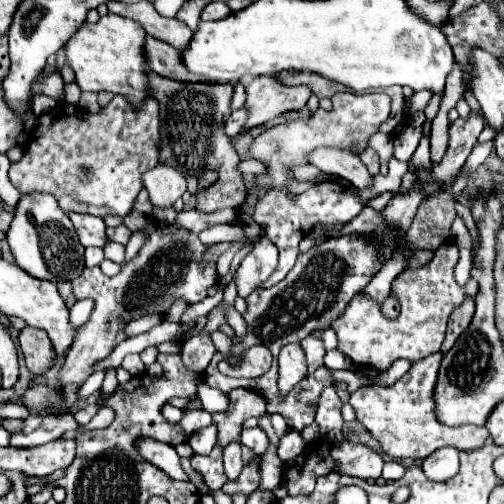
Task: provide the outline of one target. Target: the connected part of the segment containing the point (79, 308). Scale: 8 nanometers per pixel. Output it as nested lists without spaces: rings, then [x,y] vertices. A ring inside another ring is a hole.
[[[91,299],[80,300],[73,305],[73,307],[70,309],[70,323],[74,328],[79,328],[85,322],[87,322],[93,306],[94,302]]]

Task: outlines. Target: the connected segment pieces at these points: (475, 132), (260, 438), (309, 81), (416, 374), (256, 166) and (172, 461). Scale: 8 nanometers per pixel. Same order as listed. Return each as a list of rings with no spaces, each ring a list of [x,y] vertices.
[[[471,110],[467,120],[457,118],[453,124],[449,124],[449,148],[443,156],[443,162],[433,164],[433,174],[417,170],[419,180],[437,180],[445,186],[451,184],[453,176],[459,172],[459,168],[465,164],[467,156],[471,154],[471,148],[475,146],[483,126],[485,120],[477,110]]]
[[[257,426],[257,428],[243,430],[243,434],[241,434],[241,444],[247,446],[253,454],[263,454],[263,452],[267,450],[269,438],[267,438],[267,434]]]
[[[281,72],[279,76],[275,76],[281,84],[287,86],[295,86],[295,84],[305,84],[311,88],[311,94],[315,94],[317,98],[331,98],[335,92],[345,92],[347,88],[341,88],[341,84],[335,84],[331,80],[325,80],[323,76],[315,76],[315,74],[289,74],[289,72]]]
[[[431,354],[421,362],[415,362],[409,372],[391,386],[367,386],[351,394],[349,404],[357,412],[357,420],[369,430],[369,434],[379,442],[381,452],[391,458],[411,458],[425,460],[431,452],[443,446],[455,446],[457,450],[475,450],[489,438],[487,428],[467,424],[467,426],[445,426],[435,416],[435,404],[431,400],[431,386],[435,386],[439,364],[443,354]]]
[[[245,160],[239,164],[239,170],[243,176],[257,176],[257,174],[265,172],[265,166],[259,160]]]
[[[137,440],[135,446],[137,446],[137,452],[145,456],[145,460],[161,468],[173,480],[189,480],[187,472],[181,466],[181,458],[177,456],[173,446],[157,442],[157,440]]]

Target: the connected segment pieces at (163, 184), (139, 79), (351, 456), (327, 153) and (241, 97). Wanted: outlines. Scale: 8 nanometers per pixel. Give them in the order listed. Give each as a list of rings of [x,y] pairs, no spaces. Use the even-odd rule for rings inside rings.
[[[155,166],[143,174],[143,186],[149,192],[153,206],[171,206],[187,190],[185,176],[171,166]]]
[[[117,14],[101,16],[97,24],[85,22],[65,44],[67,62],[75,70],[77,84],[81,90],[89,92],[113,92],[125,96],[133,108],[143,104],[143,98],[151,96],[149,86],[149,66],[145,62],[145,30],[139,22],[127,20]]]
[[[339,442],[331,446],[331,458],[335,462],[335,472],[345,476],[355,476],[363,480],[377,480],[381,476],[383,458],[367,446],[353,442]]]
[[[317,148],[309,156],[309,164],[323,170],[325,174],[339,176],[343,180],[349,180],[355,188],[365,188],[371,184],[373,176],[367,172],[359,156],[339,150],[339,148]]]
[[[237,83],[234,86],[234,93],[231,101],[231,109],[232,111],[236,111],[242,106],[244,106],[246,100],[245,88],[241,83]]]

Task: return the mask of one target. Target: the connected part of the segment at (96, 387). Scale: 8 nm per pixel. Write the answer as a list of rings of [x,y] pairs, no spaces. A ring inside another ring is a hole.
[[[99,370],[99,372],[91,374],[91,376],[87,378],[87,382],[85,382],[85,384],[79,388],[79,394],[81,394],[81,390],[83,390],[83,388],[89,388],[89,392],[91,392],[91,394],[99,392],[99,390],[101,390],[101,386],[103,386],[103,378],[105,378],[105,372],[107,372],[107,370]]]

